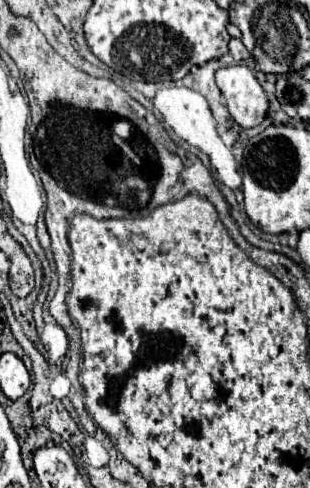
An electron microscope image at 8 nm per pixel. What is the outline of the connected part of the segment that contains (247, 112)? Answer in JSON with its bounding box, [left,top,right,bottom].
[215,63,267,127]

